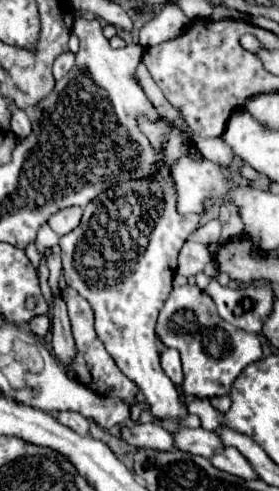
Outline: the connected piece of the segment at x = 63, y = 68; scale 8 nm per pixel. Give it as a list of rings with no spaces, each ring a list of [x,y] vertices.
[[[63,53],[63,55],[59,55],[59,57],[55,59],[55,65],[53,65],[53,77],[59,81],[59,79],[71,69],[73,61],[75,61],[73,53]]]

